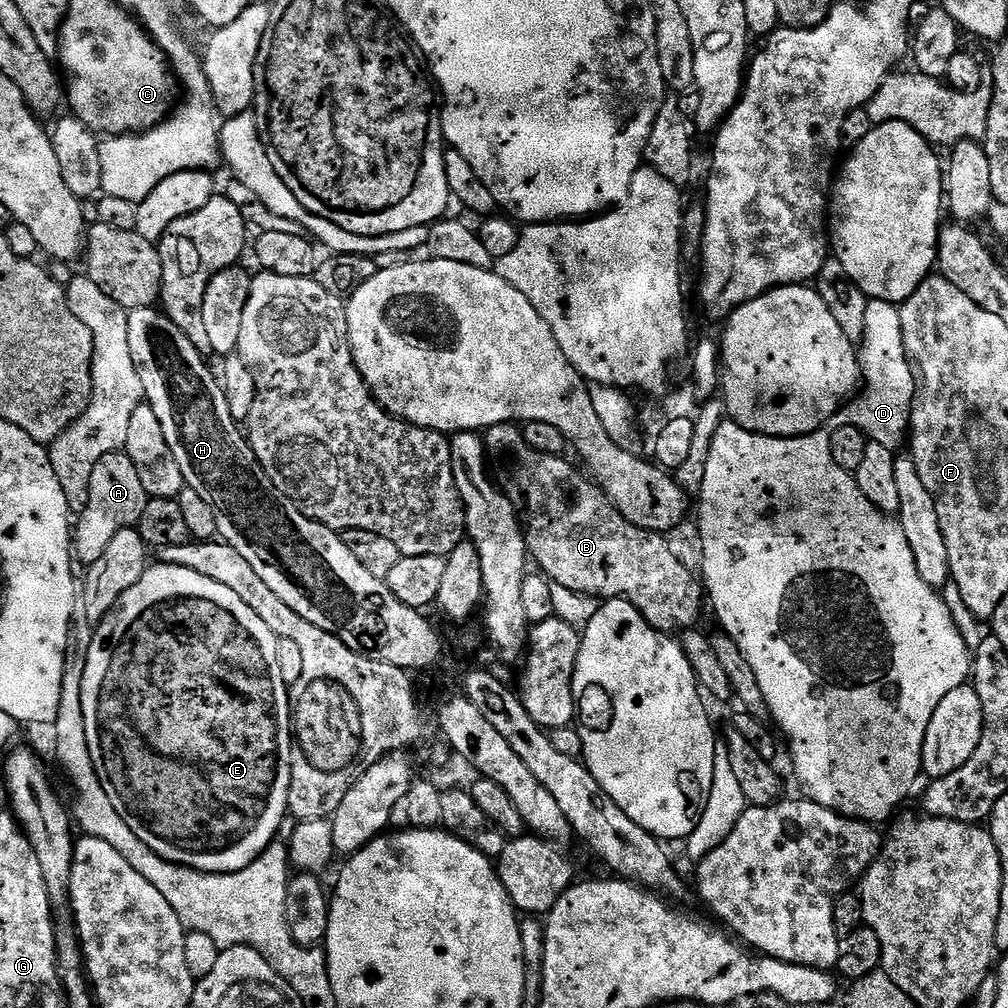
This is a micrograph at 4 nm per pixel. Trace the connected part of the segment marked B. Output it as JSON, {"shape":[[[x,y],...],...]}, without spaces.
{"shape":[[[515,423],[496,424],[482,436],[484,455],[490,461],[495,475],[504,480],[528,480],[524,500],[533,516],[526,520],[526,539],[529,557],[539,571],[552,583],[566,586],[578,594],[590,594],[604,600],[630,602],[646,618],[656,632],[679,634],[685,628],[696,628],[700,611],[706,608],[706,593],[701,581],[678,562],[676,549],[659,532],[647,532],[622,518],[622,514],[595,483],[580,484],[573,490],[573,500],[564,497],[564,487],[572,480],[572,468],[560,456],[547,456],[534,450],[526,442],[523,431]]]}

